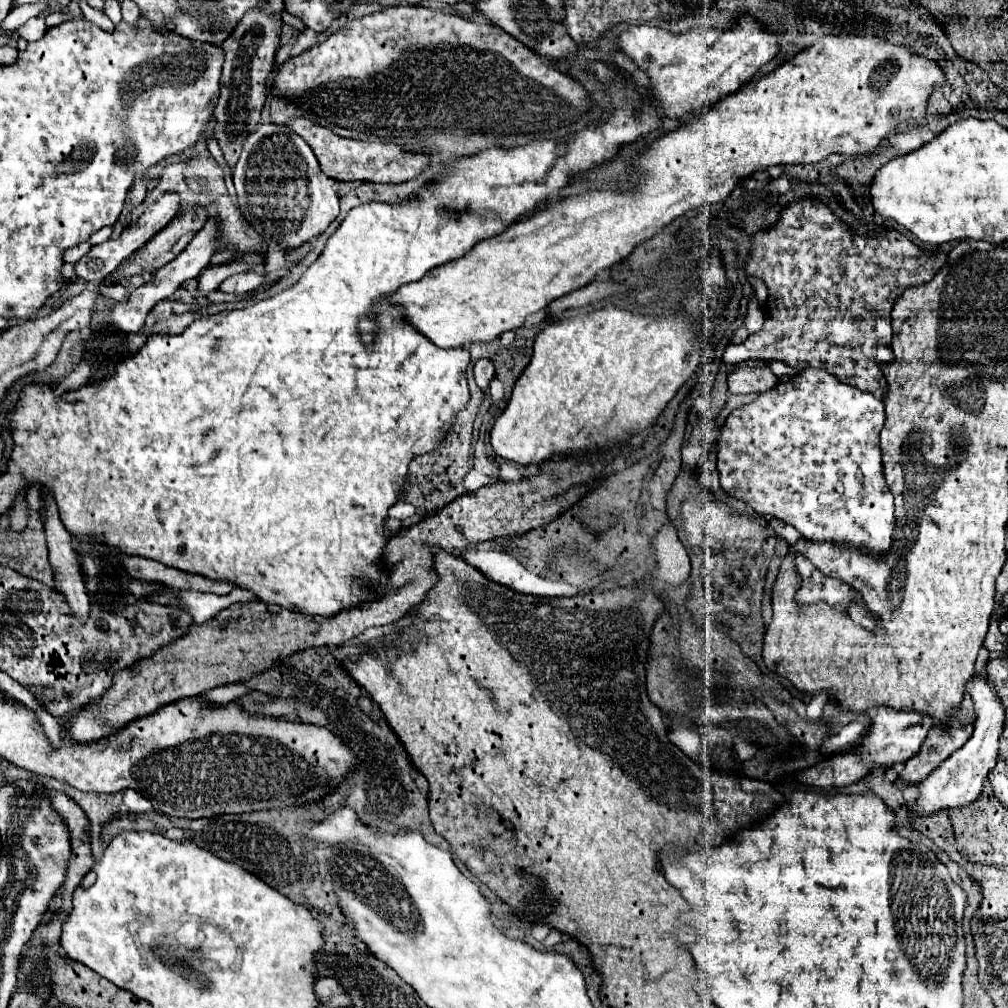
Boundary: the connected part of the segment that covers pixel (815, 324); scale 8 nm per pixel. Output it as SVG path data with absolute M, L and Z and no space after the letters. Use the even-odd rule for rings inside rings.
M799 199L793 201L787 209L783 209L779 221L771 225L767 231L753 235L751 247L751 261L747 263L745 271L763 279L767 283L767 307L765 307L765 325L759 333L749 335L749 339L741 345L727 345L723 353L723 363L739 363L745 359L781 359L783 363L793 369L803 367L823 367L833 373L839 381L859 387L865 393L873 393L877 399L885 393L885 377L879 369L881 361L891 361L891 307L893 301L911 285L923 285L933 279L933 275L945 265L943 253L923 251L915 243L911 243L905 235L897 231L889 231L879 237L867 239L865 249L857 249L853 245L853 237L847 233L847 227L839 223L833 213L819 201ZM831 327L859 327L859 335L843 335L839 341L843 349L837 355L821 355L817 359L799 361L799 343L811 349L817 345Z

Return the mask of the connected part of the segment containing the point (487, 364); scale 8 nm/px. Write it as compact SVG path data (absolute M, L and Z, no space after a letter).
M479 359L475 363L475 383L479 385L479 389L485 391L493 377L495 377L495 367L493 367L491 359Z

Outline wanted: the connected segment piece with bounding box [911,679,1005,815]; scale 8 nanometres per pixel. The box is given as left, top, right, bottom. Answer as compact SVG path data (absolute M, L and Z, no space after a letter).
M977 679L977 685L973 685L971 689L971 699L975 705L975 731L971 739L961 749L957 749L939 769L935 769L927 779L919 783L921 795L911 807L911 815L929 815L939 809L971 803L979 797L983 789L983 781L991 771L991 765L995 765L1005 711L1003 705L999 703L999 697L993 693L993 687L989 689L987 679Z

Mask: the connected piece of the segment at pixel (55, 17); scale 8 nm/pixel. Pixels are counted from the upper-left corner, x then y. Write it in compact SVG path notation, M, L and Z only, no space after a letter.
M53 11L53 13L45 15L45 25L47 27L53 27L53 25L59 25L59 23L63 23L67 19L73 19L73 15L71 13L65 13L65 11Z

